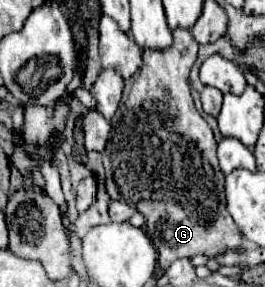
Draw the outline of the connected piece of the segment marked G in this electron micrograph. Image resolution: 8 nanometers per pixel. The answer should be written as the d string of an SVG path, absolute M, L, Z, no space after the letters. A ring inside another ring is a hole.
M175 29L173 45L165 51L143 49L141 75L125 101L123 119L111 119L111 137L103 153L107 193L113 199L135 205L145 215L145 229L159 251L161 269L167 269L181 257L207 255L213 259L227 249L243 251L243 235L237 231L229 211L225 211L225 175L217 163L217 139L209 123L197 113L189 91L189 71L195 59L197 41L189 29Z

